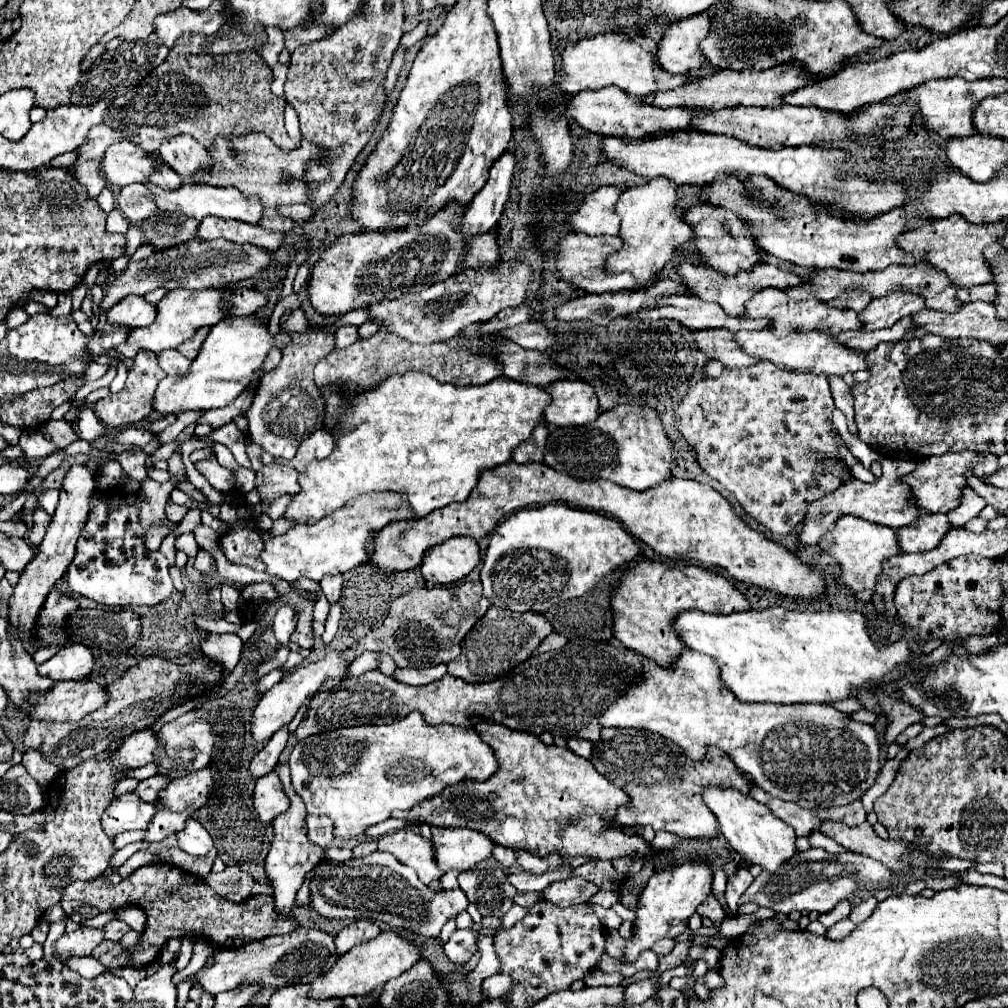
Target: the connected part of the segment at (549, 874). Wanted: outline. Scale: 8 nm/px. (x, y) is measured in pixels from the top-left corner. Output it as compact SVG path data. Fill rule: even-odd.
M564 859L564 865L560 869L554 869L554 871L546 871L542 875L534 875L534 873L528 873L528 871L520 871L520 873L510 873L508 875L508 881L520 891L542 891L546 889L552 881L562 881L566 877L572 875L572 871L584 863L588 863L590 859Z

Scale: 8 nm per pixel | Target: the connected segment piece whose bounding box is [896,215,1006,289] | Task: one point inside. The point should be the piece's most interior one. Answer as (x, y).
(952, 245)

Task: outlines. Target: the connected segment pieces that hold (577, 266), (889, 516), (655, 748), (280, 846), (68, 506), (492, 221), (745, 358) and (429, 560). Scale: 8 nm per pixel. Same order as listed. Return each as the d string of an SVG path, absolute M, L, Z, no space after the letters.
M572 233L568 237L562 237L558 241L556 249L556 271L558 279L566 281L572 285L572 289L580 289L586 293L604 293L604 291L620 291L620 289L630 289L634 283L634 277L630 273L608 273L604 271L604 261L610 253L614 253L618 245L618 237L588 237L584 233Z
M884 457L884 465L882 465L882 477L872 481L872 483L862 483L858 479L848 479L844 481L836 491L816 499L814 503L808 505L808 511L804 515L802 527L798 531L798 539L802 545L814 545L818 543L818 539L830 531L830 527L834 527L836 519L840 519L842 515L860 515L860 519L868 519L872 523L880 523L892 529L900 529L904 525L914 523L924 511L918 509L912 501L910 501L910 491L908 485L900 483L898 477L904 473L912 471L912 461L906 459L892 459L892 457Z
M602 729L600 745L594 743L590 757L594 769L610 783L626 791L630 803L618 807L614 821L642 829L650 825L654 831L670 831L680 837L714 837L718 821L702 801L702 785L736 787L748 795L748 779L738 773L738 767L716 747L708 747L708 759L692 761L678 745L662 735L638 729Z
M282 763L282 765L276 765L276 773L280 775L282 779L282 785L284 785L284 791L286 795L290 797L290 807L288 811L284 811L284 815L278 815L274 821L272 821L272 827L274 827L274 839L272 839L272 847L270 847L270 853L266 857L266 873L268 877L272 879L272 887L274 887L274 903L276 903L276 911L278 913L284 913L288 915L292 905L294 905L294 899L296 899L296 891L300 889L300 885L304 883L304 877L308 871L312 871L316 867L316 863L320 863L324 859L324 851L322 847L314 845L312 841L306 839L306 807L304 807L304 801L300 799L300 795L296 795L292 783L290 783L290 771L288 771L288 765Z
M72 465L70 471L64 477L64 485L60 489L60 501L56 507L56 513L48 525L46 537L38 547L36 557L32 559L32 563L28 563L28 567L22 571L20 583L14 589L14 595L10 597L10 631L14 631L14 627L20 623L20 629L24 631L24 635L30 639L30 643L34 645L34 625L36 625L36 615L40 613L40 607L46 599L46 595L50 593L50 589L54 587L54 583L66 573L68 565L74 559L74 547L76 541L80 537L80 531L88 519L90 513L90 499L92 499L92 491L96 491L94 485L94 473L86 467L86 465Z
M504 153L490 169L490 177L484 185L484 189L474 197L470 209L466 211L462 219L462 235L464 241L472 239L474 235L488 233L496 227L504 203L508 199L508 191L512 185L512 175L516 169L516 157L512 153Z
M700 329L692 333L696 347L708 357L720 361L724 367L750 367L756 365L756 357L746 355L726 329Z
M452 537L424 553L422 577L432 585L450 585L464 579L480 561L480 549L470 537Z

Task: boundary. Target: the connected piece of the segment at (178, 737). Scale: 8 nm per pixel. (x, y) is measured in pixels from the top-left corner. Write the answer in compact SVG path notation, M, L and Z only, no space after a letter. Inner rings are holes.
M190 711L182 717L178 717L172 723L166 723L158 733L156 733L158 741L162 743L162 747L156 751L154 755L154 763L158 765L158 775L176 779L180 775L188 775L192 771L198 771L202 767L208 765L212 749L214 749L214 727L208 721L208 715L204 711Z

